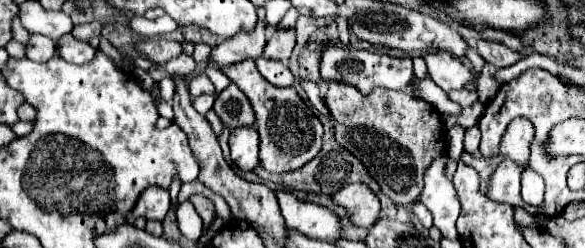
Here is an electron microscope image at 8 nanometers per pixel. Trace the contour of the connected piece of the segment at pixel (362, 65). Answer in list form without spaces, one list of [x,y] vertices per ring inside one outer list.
[[[325,46],[321,52],[321,64],[319,74],[325,78],[325,82],[345,82],[351,86],[357,86],[363,94],[369,94],[373,88],[393,88],[401,90],[411,82],[413,64],[411,58],[393,58],[389,54],[381,52],[369,52],[369,50],[347,50],[341,46]]]

